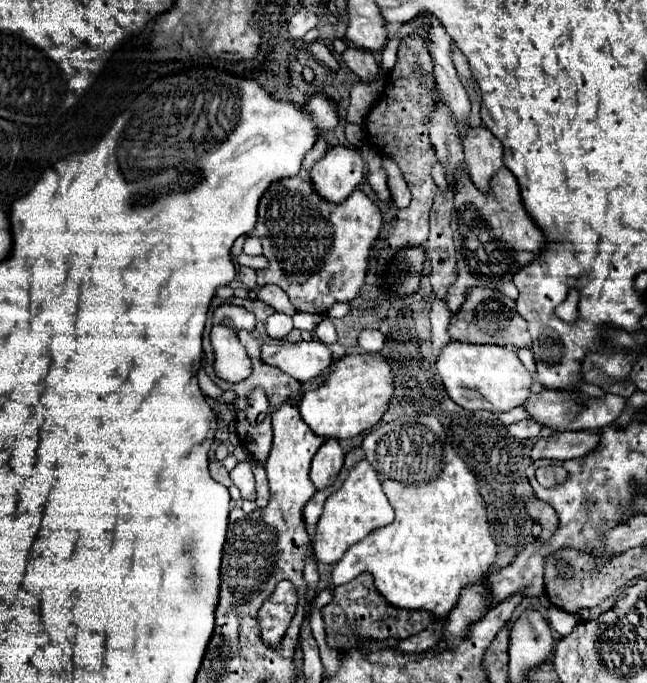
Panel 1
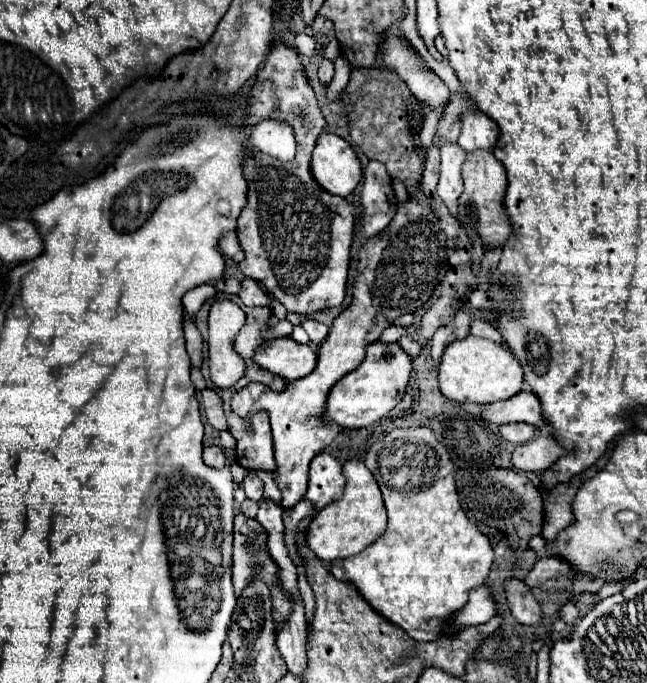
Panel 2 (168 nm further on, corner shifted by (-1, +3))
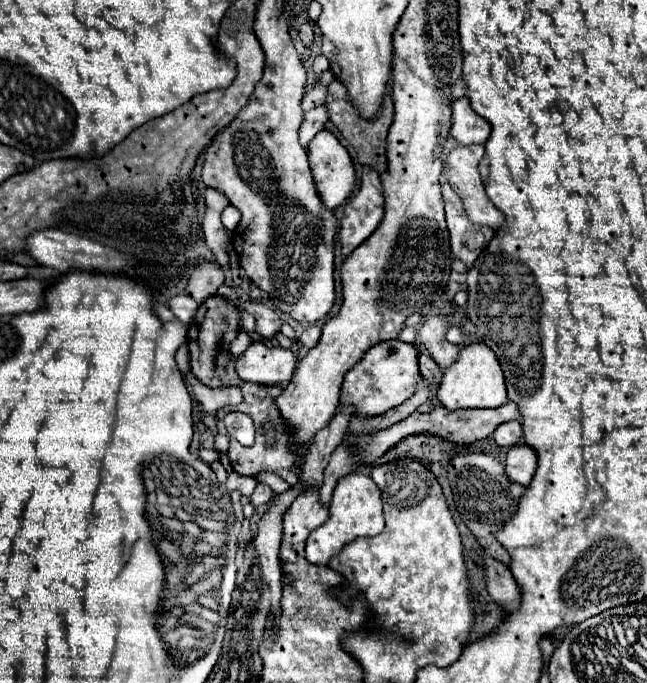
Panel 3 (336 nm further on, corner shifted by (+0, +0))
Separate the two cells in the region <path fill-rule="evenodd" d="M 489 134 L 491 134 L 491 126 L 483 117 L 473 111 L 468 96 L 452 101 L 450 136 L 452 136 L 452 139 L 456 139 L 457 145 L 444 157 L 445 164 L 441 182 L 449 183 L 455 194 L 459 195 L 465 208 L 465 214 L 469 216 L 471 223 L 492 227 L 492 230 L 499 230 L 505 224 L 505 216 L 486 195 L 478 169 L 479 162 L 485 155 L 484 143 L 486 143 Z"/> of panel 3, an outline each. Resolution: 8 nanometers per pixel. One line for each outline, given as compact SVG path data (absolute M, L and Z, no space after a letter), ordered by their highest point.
M468 96L452 101L452 139L462 145L484 144L489 134L491 126L473 111Z
M457 142L455 148L444 157L445 164L441 182L449 183L455 194L459 195L465 208L465 214L469 216L471 223L492 227L492 230L499 230L505 224L505 216L486 195L478 169L479 162L481 162L484 155L485 144L462 145Z

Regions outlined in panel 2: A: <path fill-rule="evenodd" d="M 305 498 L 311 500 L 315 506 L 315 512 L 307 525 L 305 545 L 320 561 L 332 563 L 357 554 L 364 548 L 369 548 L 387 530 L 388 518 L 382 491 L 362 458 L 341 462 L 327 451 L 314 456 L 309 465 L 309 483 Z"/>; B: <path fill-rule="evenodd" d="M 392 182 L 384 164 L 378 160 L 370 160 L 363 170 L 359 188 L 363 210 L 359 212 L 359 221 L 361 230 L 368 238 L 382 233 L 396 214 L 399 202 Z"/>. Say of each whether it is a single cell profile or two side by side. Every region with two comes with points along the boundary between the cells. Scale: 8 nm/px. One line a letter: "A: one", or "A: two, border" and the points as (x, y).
A: two, border (343, 462), (342, 473), (345, 483), (342, 494), (339, 498), (315, 512)
B: one

